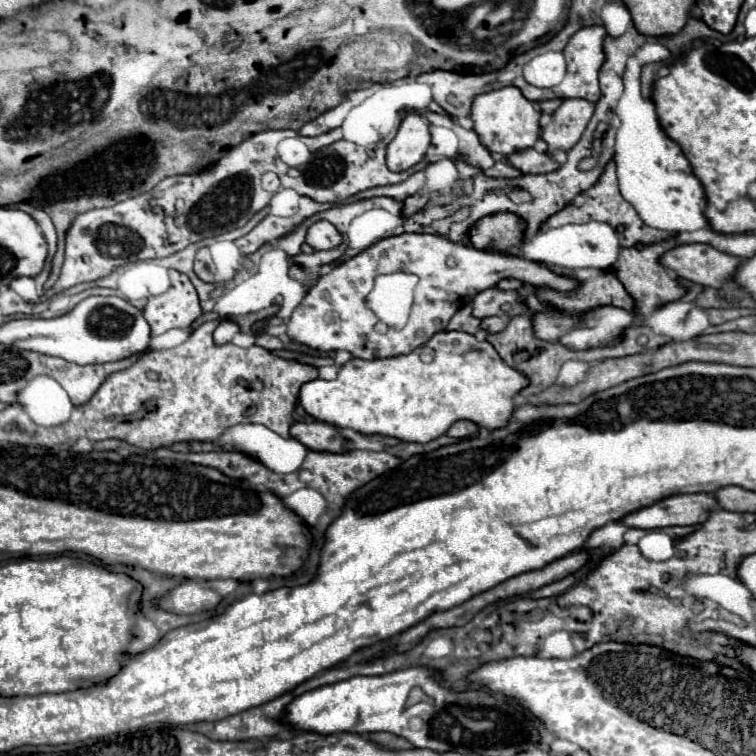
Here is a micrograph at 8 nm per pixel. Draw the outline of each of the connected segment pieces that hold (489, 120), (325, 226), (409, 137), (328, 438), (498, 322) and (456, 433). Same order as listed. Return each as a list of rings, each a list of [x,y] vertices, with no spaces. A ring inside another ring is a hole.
[[[513,86],[477,96],[473,100],[471,118],[475,122],[475,132],[479,134],[481,144],[485,144],[485,148],[489,148],[491,152],[497,152],[503,156],[533,148],[541,136],[539,112],[535,110],[533,102],[525,100],[525,96],[521,96],[521,90],[513,88]]]
[[[325,220],[313,224],[313,226],[307,230],[307,244],[313,246],[315,250],[333,250],[333,248],[337,248],[341,242],[343,242],[341,232],[339,232],[333,224],[329,224],[329,222],[325,222]]]
[[[407,114],[397,136],[387,146],[387,166],[393,172],[409,170],[423,160],[429,146],[429,122],[417,114]]]
[[[295,422],[291,426],[291,436],[315,452],[331,452],[331,454],[347,452],[345,448],[347,440],[339,434],[335,426],[325,422]]]
[[[491,316],[491,318],[485,318],[485,320],[481,322],[481,328],[487,330],[487,332],[491,332],[491,334],[501,332],[505,326],[507,326],[507,322],[505,322],[503,318],[499,318],[499,316]]]
[[[461,420],[457,424],[453,424],[449,430],[447,430],[447,436],[449,438],[457,438],[457,440],[463,440],[463,438],[471,438],[479,428],[473,424],[473,422],[467,422],[467,420]]]

